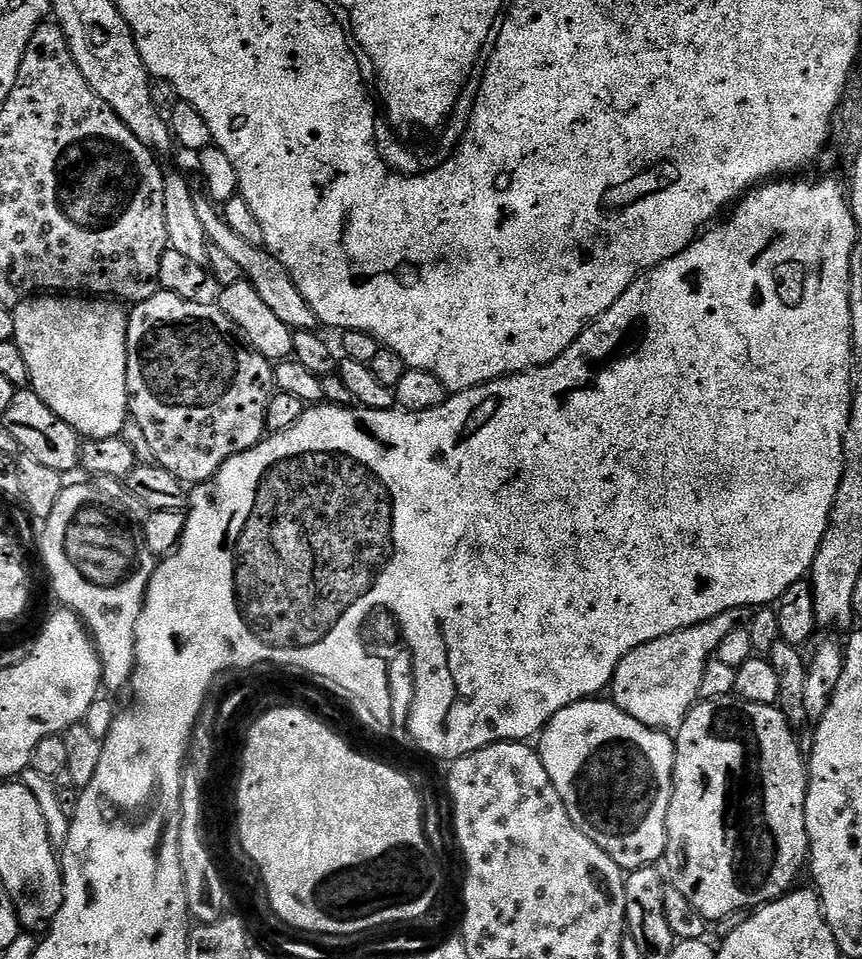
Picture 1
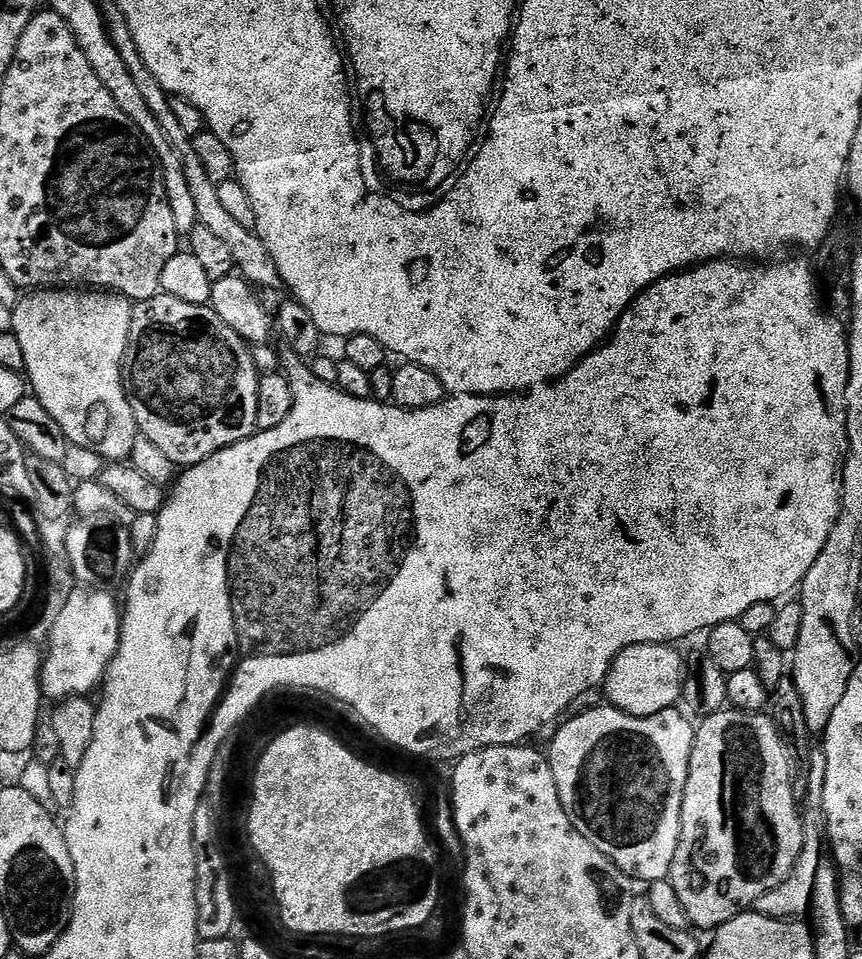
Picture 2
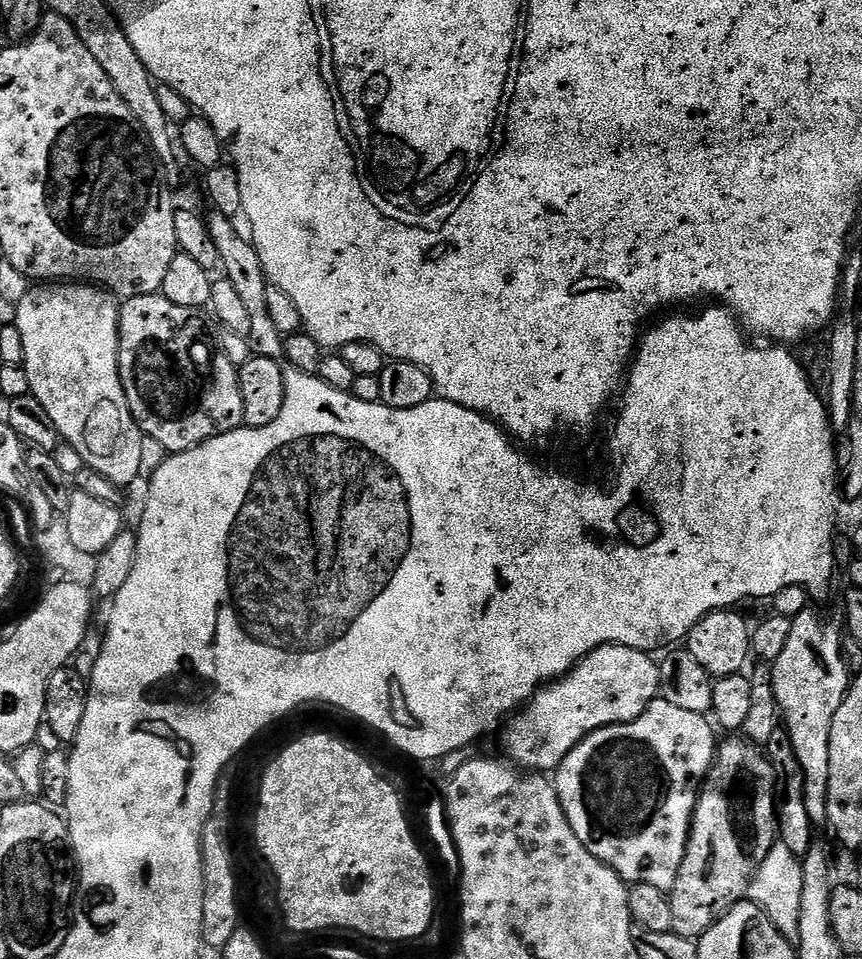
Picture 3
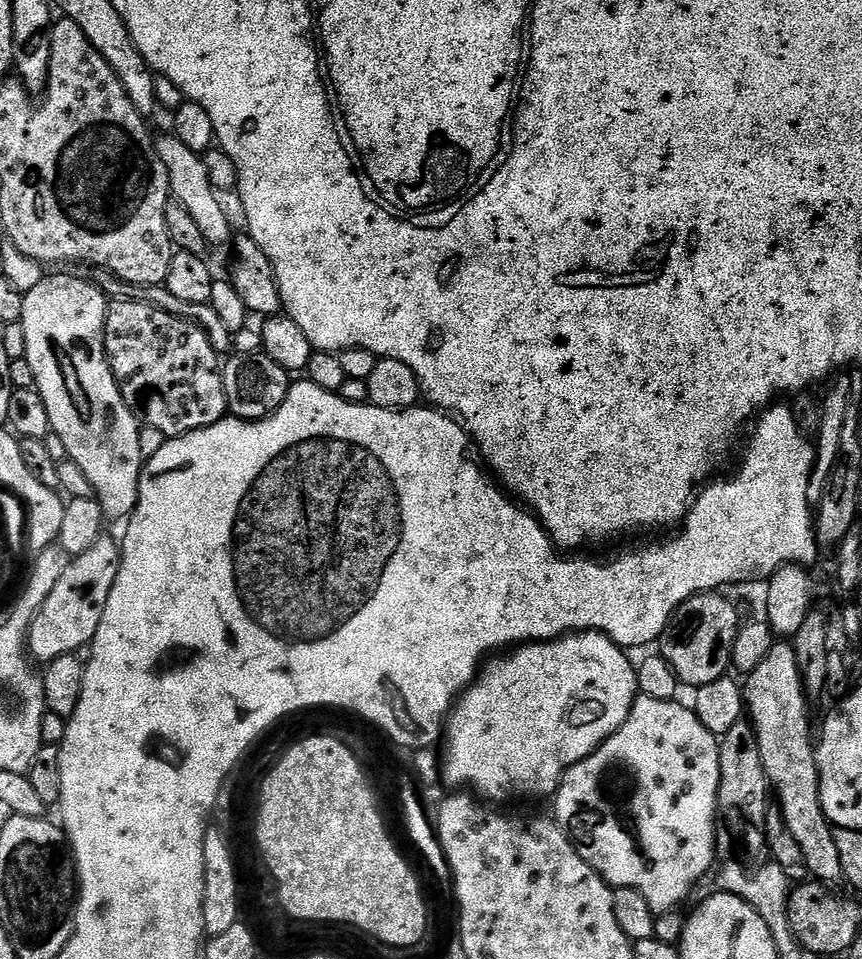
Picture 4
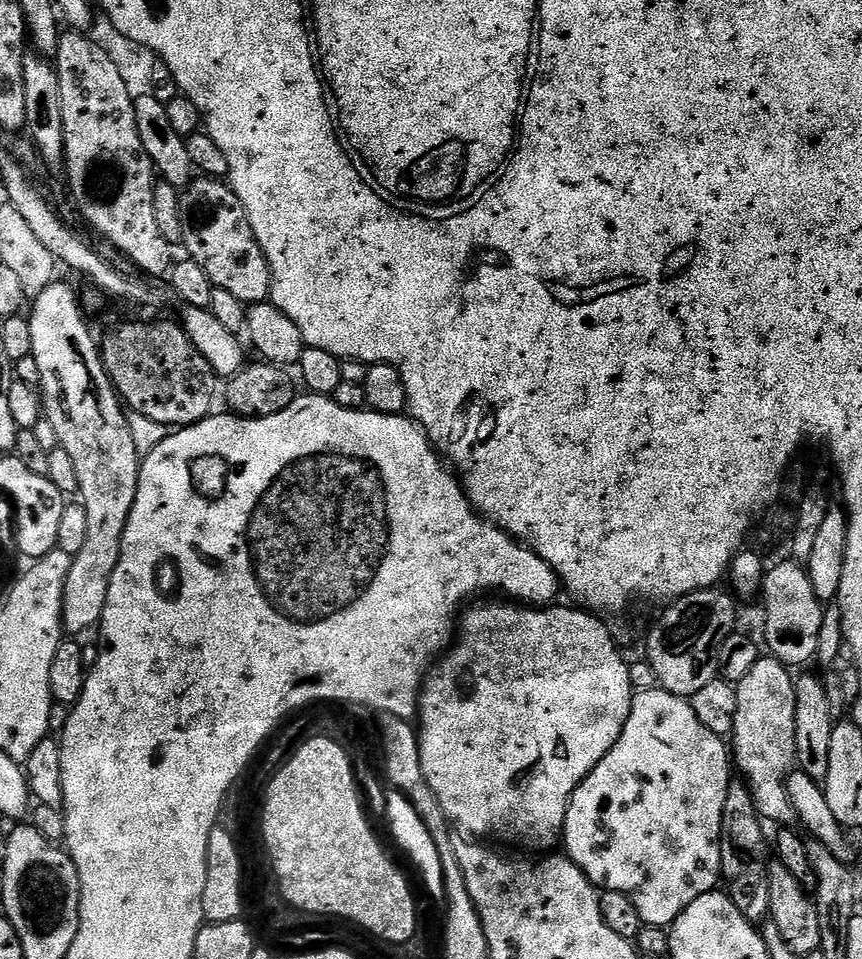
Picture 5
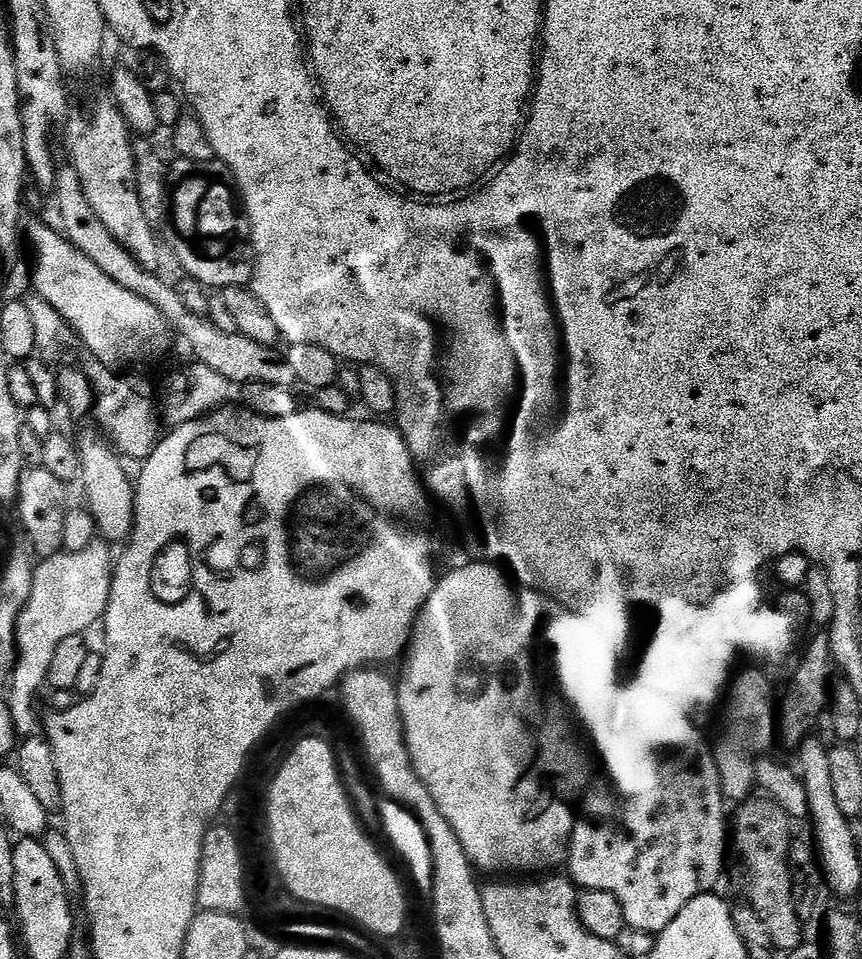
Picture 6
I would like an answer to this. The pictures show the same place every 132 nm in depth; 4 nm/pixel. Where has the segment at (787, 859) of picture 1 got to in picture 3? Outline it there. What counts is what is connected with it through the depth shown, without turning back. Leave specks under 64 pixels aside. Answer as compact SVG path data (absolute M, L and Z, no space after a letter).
M732 734L728 736L729 740L719 745L715 760L712 761L712 767L708 770L708 775L702 781L702 787L698 792L696 802L696 810L692 813L692 830L688 833L688 845L686 846L686 854L682 858L682 866L678 870L678 878L674 882L674 886L667 893L668 901L670 902L670 914L672 915L672 931L677 932L682 938L690 941L695 941L697 938L710 931L716 925L716 921L732 907L733 904L741 903L745 899L748 887L751 884L752 876L759 867L762 866L763 860L773 846L778 841L777 821L775 804L772 798L774 773L772 771L769 757L751 740L740 734Z

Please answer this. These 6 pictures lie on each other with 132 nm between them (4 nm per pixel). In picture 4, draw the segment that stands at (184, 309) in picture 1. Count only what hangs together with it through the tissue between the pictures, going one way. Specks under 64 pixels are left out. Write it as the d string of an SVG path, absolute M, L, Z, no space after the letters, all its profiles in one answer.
M113 299L108 305L108 313L106 314L104 353L108 359L110 370L116 379L116 385L119 386L122 398L126 402L126 406L136 415L141 425L153 428L154 430L160 430L167 438L184 436L186 433L193 432L199 428L221 423L221 421L229 415L228 403L226 402L226 390L224 389L224 373L222 371L221 357L214 350L214 346L210 346L210 338L206 338L206 334L202 334L202 330L194 322L178 318L166 310L158 310L154 306L150 306L141 300Z

